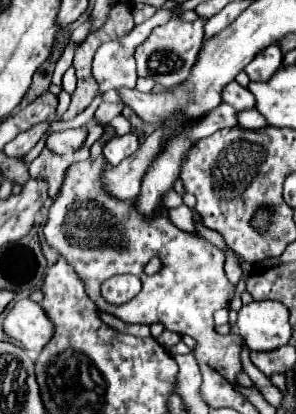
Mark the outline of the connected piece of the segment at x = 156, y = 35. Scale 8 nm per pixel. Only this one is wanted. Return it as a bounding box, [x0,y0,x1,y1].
[135,16,205,88]

